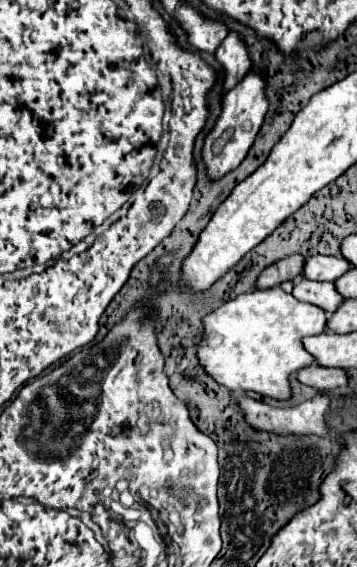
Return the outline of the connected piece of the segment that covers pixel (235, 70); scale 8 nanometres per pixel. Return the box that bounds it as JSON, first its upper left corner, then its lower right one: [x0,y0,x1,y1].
[214,34,250,94]

